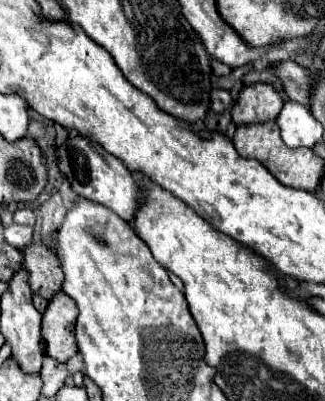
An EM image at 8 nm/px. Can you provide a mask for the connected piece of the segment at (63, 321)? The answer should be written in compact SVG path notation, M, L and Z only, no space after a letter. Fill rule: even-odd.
M58 291L52 295L42 317L42 339L46 343L46 355L56 361L66 363L78 351L74 341L76 315L78 309L66 293Z

